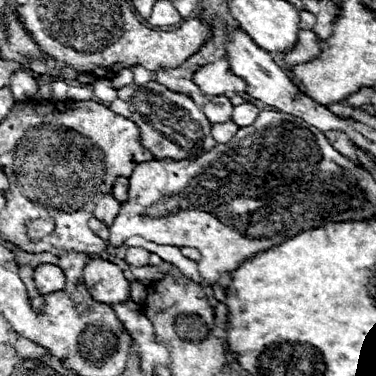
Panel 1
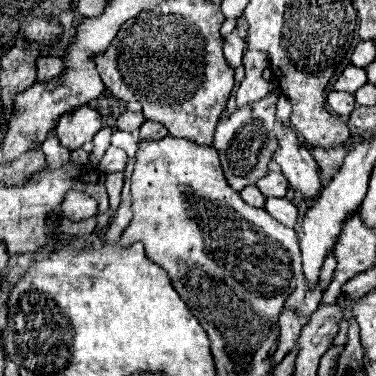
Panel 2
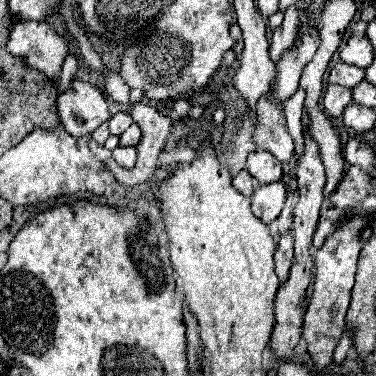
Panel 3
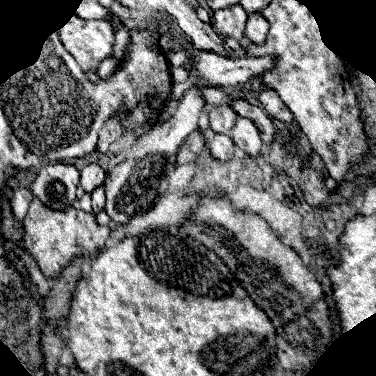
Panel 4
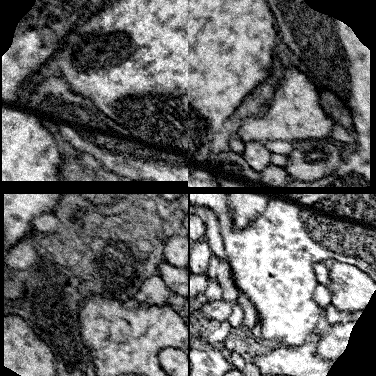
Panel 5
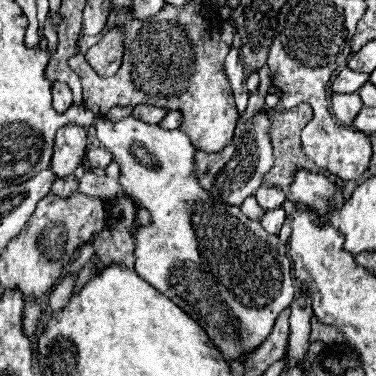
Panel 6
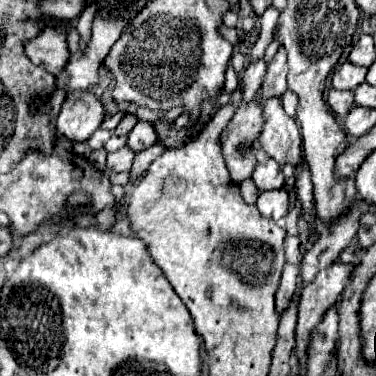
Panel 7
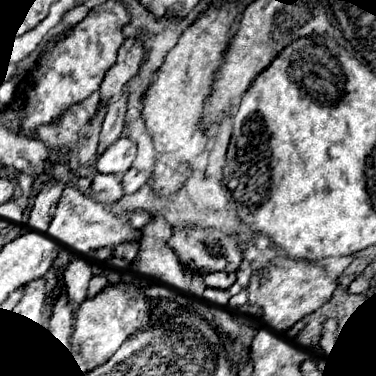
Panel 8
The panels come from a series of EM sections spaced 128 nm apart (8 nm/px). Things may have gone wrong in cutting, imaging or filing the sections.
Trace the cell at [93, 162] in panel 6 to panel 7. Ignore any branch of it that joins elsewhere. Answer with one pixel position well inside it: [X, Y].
[119, 161]

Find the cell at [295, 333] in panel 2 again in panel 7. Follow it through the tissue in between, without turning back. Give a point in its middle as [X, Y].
[286, 292]

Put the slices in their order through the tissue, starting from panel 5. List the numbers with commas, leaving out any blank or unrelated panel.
5, 4, 8, 3, 7, 2, 1, 6

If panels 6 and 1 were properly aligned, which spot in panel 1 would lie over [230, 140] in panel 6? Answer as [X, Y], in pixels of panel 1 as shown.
[156, 134]

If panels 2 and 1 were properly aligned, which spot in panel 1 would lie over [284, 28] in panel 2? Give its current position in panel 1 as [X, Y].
[65, 41]

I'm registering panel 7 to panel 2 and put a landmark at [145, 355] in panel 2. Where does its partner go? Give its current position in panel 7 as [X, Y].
[144, 353]

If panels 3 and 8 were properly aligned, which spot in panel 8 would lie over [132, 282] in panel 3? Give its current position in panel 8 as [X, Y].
[274, 138]

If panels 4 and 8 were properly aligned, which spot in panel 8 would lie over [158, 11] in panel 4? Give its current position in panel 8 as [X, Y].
[40, 279]

